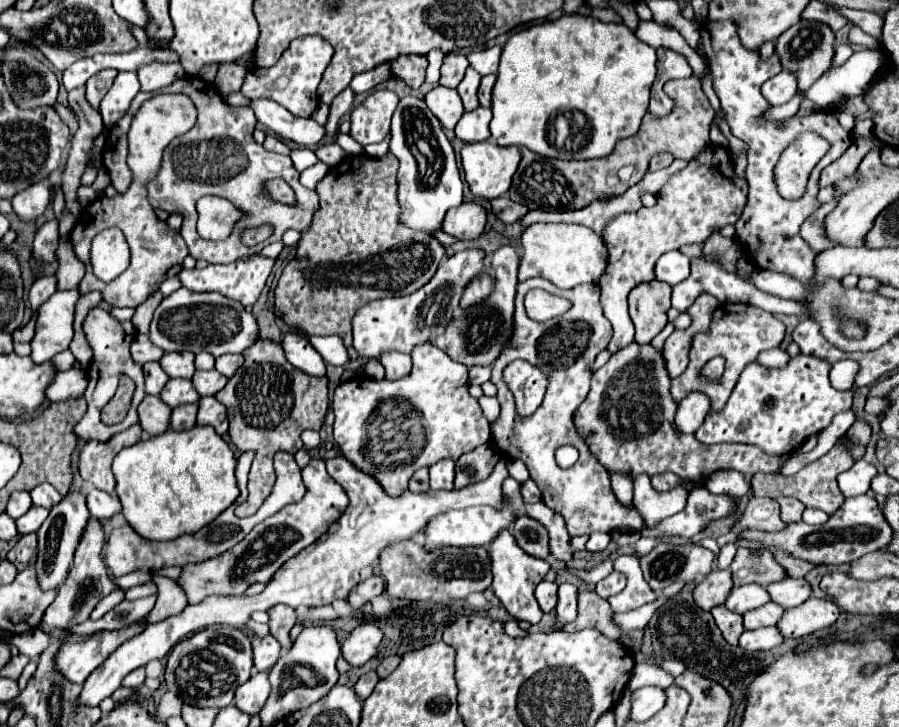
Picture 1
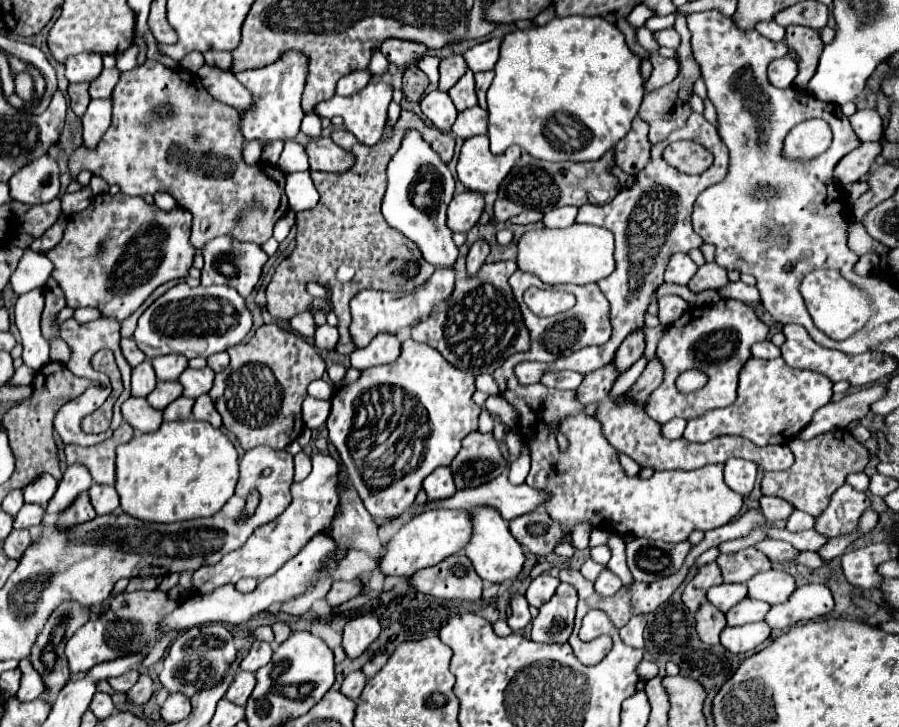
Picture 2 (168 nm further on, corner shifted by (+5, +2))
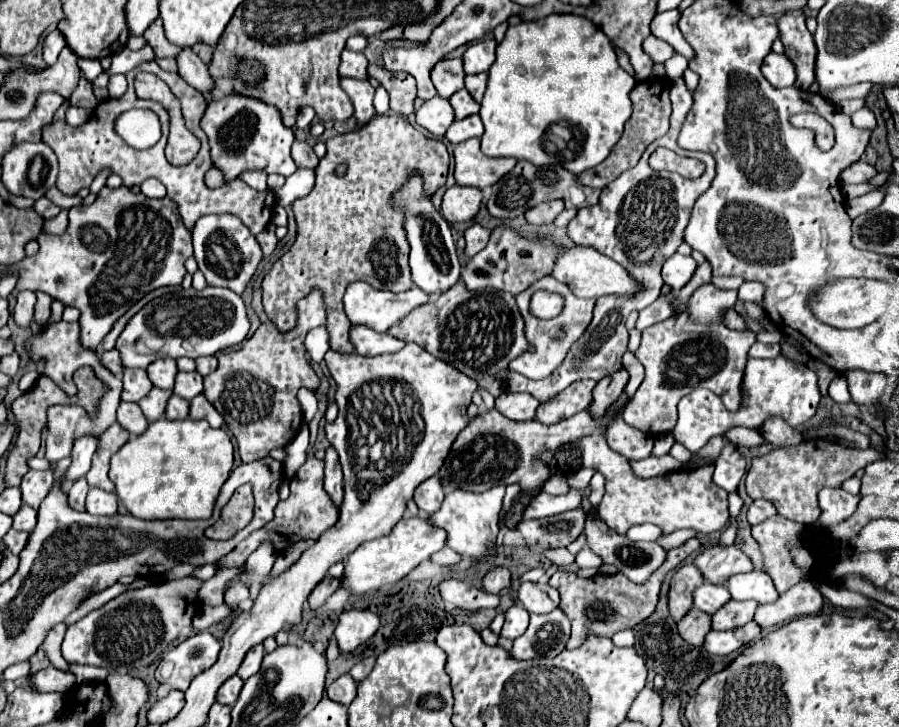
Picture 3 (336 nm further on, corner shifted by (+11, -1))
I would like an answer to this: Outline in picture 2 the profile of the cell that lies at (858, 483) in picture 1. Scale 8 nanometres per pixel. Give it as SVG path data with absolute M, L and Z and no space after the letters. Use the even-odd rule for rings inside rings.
M851 472L851 476L847 476L845 484L851 484L855 490L865 492L867 486L869 486L869 478L867 478L865 472Z

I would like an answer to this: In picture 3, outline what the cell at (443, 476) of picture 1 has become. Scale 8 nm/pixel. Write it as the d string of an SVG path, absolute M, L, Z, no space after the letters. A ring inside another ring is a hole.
M429 477L425 483L421 483L421 487L417 487L417 491L413 495L413 501L417 503L417 507L423 513L431 515L441 507L443 497L445 497L445 493L443 493L441 481L437 477Z

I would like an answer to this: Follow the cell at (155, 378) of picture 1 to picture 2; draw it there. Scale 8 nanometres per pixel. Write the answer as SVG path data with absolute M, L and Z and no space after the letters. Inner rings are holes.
M145 360L133 368L133 374L131 374L131 394L133 396L147 396L155 388L155 384L157 384L157 376L151 366L151 360Z

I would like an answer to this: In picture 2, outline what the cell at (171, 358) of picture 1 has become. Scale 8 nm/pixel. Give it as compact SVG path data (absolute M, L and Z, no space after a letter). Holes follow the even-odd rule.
M175 354L157 356L155 360L151 360L151 364L153 364L159 380L177 380L181 376L181 372L189 366L185 356L175 356Z

